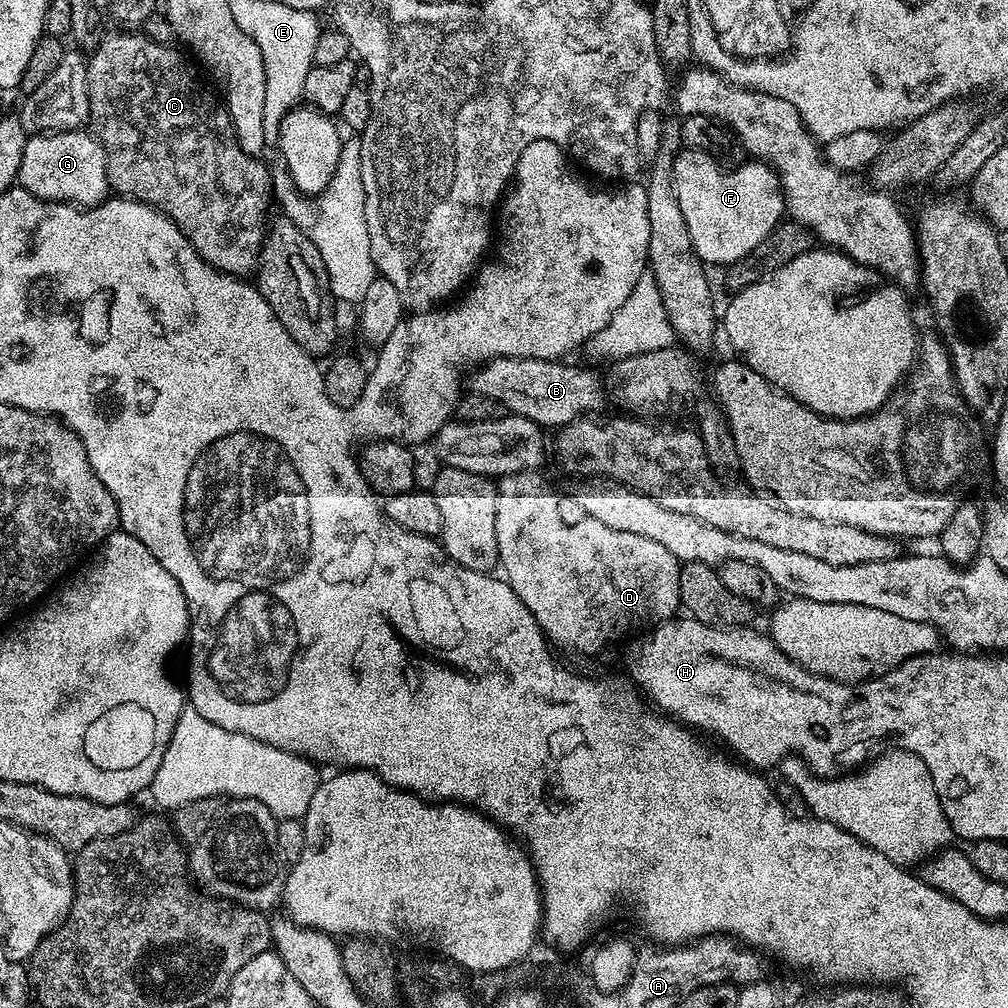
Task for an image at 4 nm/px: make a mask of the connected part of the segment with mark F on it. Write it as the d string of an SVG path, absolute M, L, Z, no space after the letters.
M685 147L677 152L672 177L690 230L694 250L705 265L729 266L745 258L785 219L784 188L770 164L755 158L737 168L723 168L711 152Z

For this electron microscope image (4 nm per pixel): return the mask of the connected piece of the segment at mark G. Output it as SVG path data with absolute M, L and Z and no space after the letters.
M88 130L74 132L42 132L29 135L26 150L22 150L22 164L16 175L19 187L39 200L74 204L90 208L109 199L106 154L95 136Z

